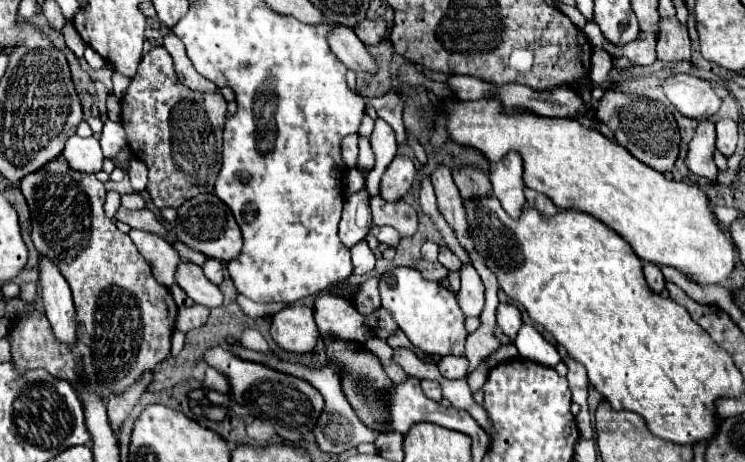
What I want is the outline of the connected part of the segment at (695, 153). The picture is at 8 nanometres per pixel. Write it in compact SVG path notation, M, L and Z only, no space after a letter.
M705 120L697 126L695 136L689 142L685 164L693 174L715 182L719 170L713 162L713 154L715 154L715 124Z

